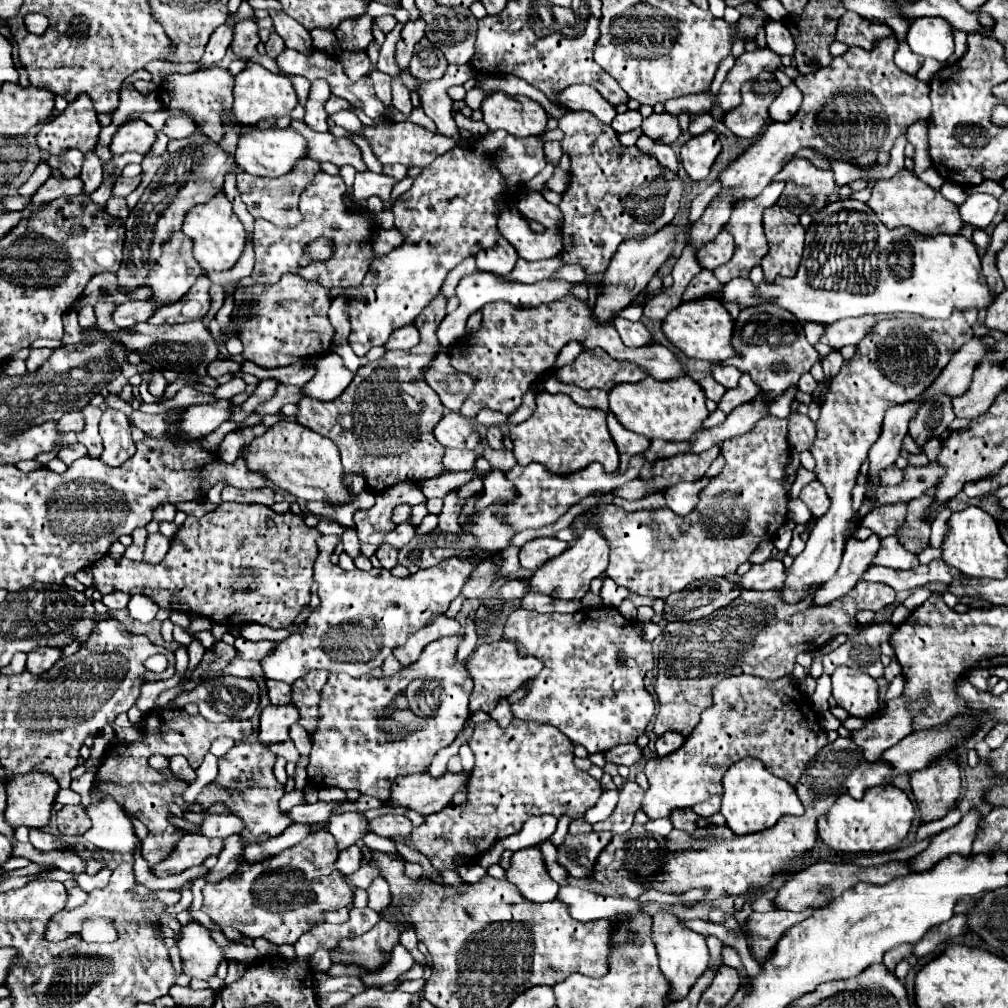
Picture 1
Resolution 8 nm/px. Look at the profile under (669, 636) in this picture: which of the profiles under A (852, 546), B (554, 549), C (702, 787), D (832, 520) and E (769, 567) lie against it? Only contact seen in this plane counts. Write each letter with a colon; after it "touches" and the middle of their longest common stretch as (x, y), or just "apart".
A: touches (834, 600)
B: apart
C: touches (726, 677)
D: touches (786, 601)
E: touches (759, 590)

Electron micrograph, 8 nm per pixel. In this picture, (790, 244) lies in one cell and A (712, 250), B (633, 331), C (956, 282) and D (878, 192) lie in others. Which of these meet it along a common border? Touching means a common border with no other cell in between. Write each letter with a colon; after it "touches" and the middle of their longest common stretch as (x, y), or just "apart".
A: apart
B: apart
C: touches (798, 265)
D: apart

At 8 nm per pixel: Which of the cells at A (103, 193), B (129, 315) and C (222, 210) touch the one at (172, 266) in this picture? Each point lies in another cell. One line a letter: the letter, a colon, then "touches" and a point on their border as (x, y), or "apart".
A: apart
B: touches (155, 301)
C: touches (192, 249)

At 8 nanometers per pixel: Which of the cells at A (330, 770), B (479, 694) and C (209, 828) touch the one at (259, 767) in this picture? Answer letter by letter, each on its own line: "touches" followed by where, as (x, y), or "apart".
A: apart
B: apart
C: touches (240, 820)

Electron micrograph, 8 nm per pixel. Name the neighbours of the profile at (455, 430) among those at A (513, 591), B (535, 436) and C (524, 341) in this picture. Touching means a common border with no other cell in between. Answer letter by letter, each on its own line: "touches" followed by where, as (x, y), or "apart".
A: apart
B: apart
C: touches (464, 415)

